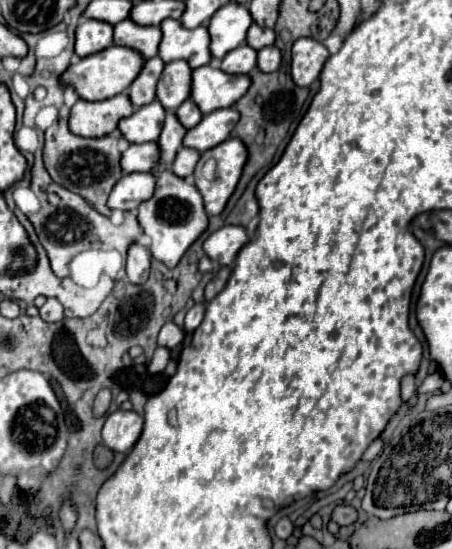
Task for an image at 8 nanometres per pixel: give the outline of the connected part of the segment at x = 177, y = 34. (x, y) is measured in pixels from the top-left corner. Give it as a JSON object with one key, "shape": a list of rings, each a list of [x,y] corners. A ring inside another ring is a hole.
{"shape":[[[165,19],[159,27],[163,33],[159,43],[159,57],[165,63],[183,59],[191,69],[197,69],[211,61],[205,25],[199,25],[197,29],[185,29],[179,21]]]}

